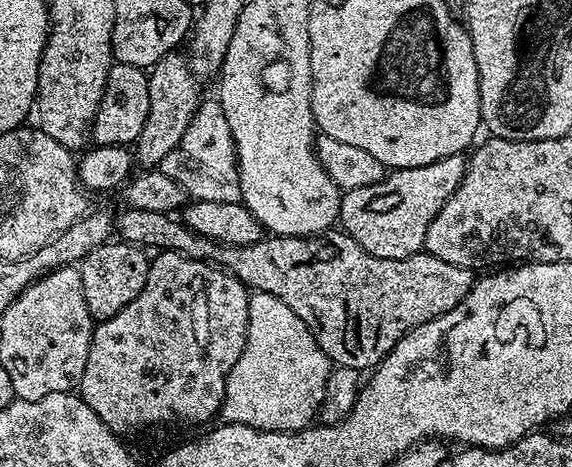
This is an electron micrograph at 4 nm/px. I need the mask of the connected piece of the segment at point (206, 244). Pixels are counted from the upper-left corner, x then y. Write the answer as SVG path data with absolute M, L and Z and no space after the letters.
M123 208L115 218L114 233L133 246L152 246L160 252L172 250L202 262L213 262L242 282L248 291L277 296L281 304L289 304L289 308L293 308L293 312L297 312L297 316L305 320L317 344L335 366L348 366L360 372L367 372L378 366L379 361L395 347L395 343L400 342L413 328L449 312L449 308L457 308L461 300L467 298L467 293L476 280L476 275L468 267L449 264L449 260L437 260L437 256L426 252L408 258L373 256L365 252L365 248L361 248L357 240L353 240L339 228L309 238L264 236L261 241L253 244L226 246L223 242L214 242L193 232L183 221L171 214L145 212L141 208Z

